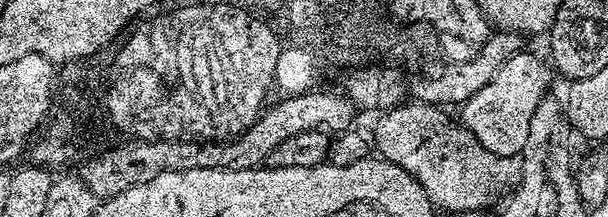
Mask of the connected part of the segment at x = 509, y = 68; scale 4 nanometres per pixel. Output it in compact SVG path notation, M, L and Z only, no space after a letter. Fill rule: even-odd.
M520 52L514 54L503 67L489 80L479 100L470 103L471 110L475 114L487 114L477 127L477 135L481 144L501 157L516 157L521 155L523 149L528 149L531 142L531 121L541 104L541 100L548 93L547 90L547 66L539 58L531 54Z

